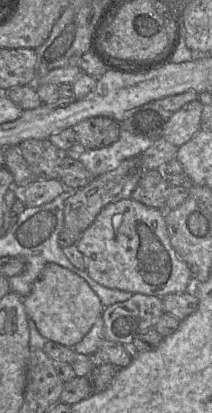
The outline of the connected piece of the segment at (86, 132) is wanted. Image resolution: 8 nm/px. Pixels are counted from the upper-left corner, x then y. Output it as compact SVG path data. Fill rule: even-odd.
M93 117L76 124L73 130L79 144L86 150L96 150L118 141L121 125L108 117Z

